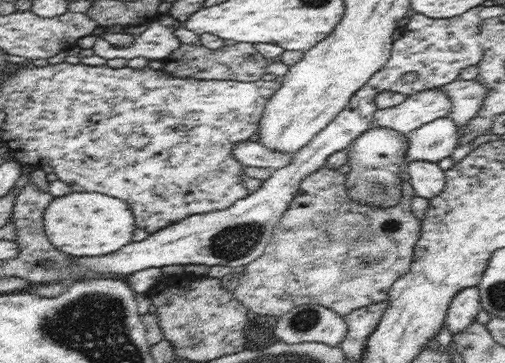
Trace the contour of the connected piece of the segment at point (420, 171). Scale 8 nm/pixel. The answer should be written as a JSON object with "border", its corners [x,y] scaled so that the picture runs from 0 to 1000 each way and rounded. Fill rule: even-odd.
{"border":[[[824,441],[806,455],[810,501],[822,521],[828,543],[855,548],[867,537],[881,512],[881,471],[865,449]]]}

